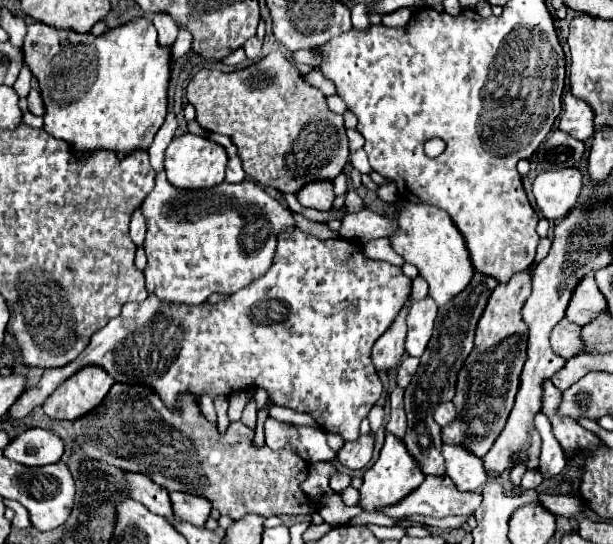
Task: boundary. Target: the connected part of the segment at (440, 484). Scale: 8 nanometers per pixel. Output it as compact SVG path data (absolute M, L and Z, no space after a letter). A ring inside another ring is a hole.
M427 476L411 496L399 500L391 508L377 508L377 514L385 514L389 518L401 520L409 516L429 516L429 518L445 518L471 514L481 504L479 492L459 492L455 484L451 484L449 476Z

